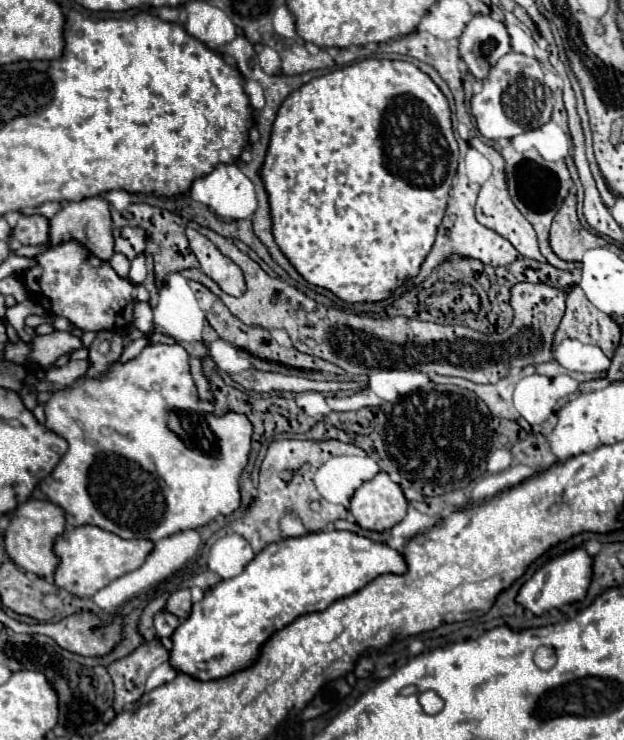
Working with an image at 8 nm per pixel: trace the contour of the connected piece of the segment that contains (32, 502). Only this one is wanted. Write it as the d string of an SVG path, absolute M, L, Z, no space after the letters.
M28 499L26 503L18 505L10 517L10 523L4 531L4 543L6 543L6 553L8 557L24 571L34 573L38 577L50 577L56 571L58 557L54 555L54 539L64 531L66 519L64 511L50 503L50 501L38 501L38 499Z

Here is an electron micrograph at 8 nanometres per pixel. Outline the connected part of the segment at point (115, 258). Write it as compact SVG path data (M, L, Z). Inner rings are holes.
M114 253L114 255L112 255L112 259L110 259L108 263L112 265L112 269L114 269L120 277L128 277L130 261L128 261L128 257L126 257L126 255L122 255L122 253Z

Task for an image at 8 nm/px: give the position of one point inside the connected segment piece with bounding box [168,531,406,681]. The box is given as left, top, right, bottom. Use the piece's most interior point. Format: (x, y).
(223, 634)

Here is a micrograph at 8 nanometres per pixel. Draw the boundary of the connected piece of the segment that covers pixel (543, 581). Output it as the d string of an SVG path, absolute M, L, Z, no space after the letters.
M578 547L572 553L560 555L560 557L552 559L550 563L546 563L542 569L538 569L532 575L532 579L528 579L522 585L516 601L520 605L524 605L526 609L530 609L534 615L542 615L544 611L550 611L554 607L562 607L566 603L584 599L588 585L590 585L590 577L592 577L592 559L582 547Z

